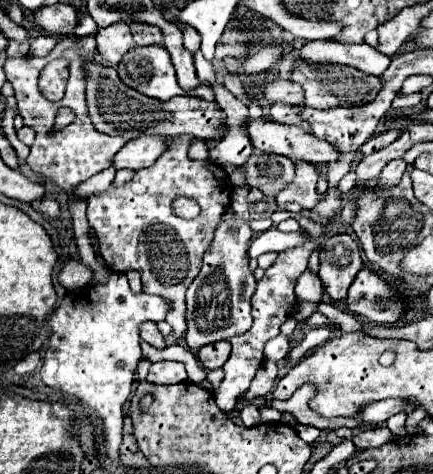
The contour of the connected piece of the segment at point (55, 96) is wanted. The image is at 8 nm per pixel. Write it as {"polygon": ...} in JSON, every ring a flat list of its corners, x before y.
{"polygon":[[52,60,42,70,40,92,48,100,60,100,64,96,66,82,68,82,68,62,56,62,56,60]]}

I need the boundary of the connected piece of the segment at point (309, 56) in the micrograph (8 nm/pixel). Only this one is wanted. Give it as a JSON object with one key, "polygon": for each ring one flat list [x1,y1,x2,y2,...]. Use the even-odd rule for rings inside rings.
{"polygon":[[312,40,306,42,300,50,288,52,268,72,278,72,282,80,290,80,294,72,294,60,300,58,308,64,352,66,364,74,374,74,374,76,382,76,382,72,390,64,388,56,376,52,368,44,340,44,334,40]]}

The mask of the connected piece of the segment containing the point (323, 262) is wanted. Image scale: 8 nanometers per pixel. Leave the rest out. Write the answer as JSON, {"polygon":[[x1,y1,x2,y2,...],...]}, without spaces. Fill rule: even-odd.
{"polygon":[[348,234,326,238,320,248,320,270,324,290,332,300,344,300,350,284,362,268,360,248]]}

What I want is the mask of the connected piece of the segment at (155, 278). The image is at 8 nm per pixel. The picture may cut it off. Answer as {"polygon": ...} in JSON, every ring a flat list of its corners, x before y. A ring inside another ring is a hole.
{"polygon":[[190,136,174,138,160,160,156,160,156,164,138,170,128,184,112,184,104,194,96,194,92,200,88,200,86,212,104,262,114,272,138,270,142,276,142,292,160,296,170,302,166,320,178,338,182,338,186,332,184,294,188,284,192,284,200,272,202,254,210,246,218,220,230,206,232,194,230,180,222,168,218,168,218,178,210,162,188,158,190,142],[176,196,194,198,200,204,200,216,194,220,178,218,172,212,172,200]]}

